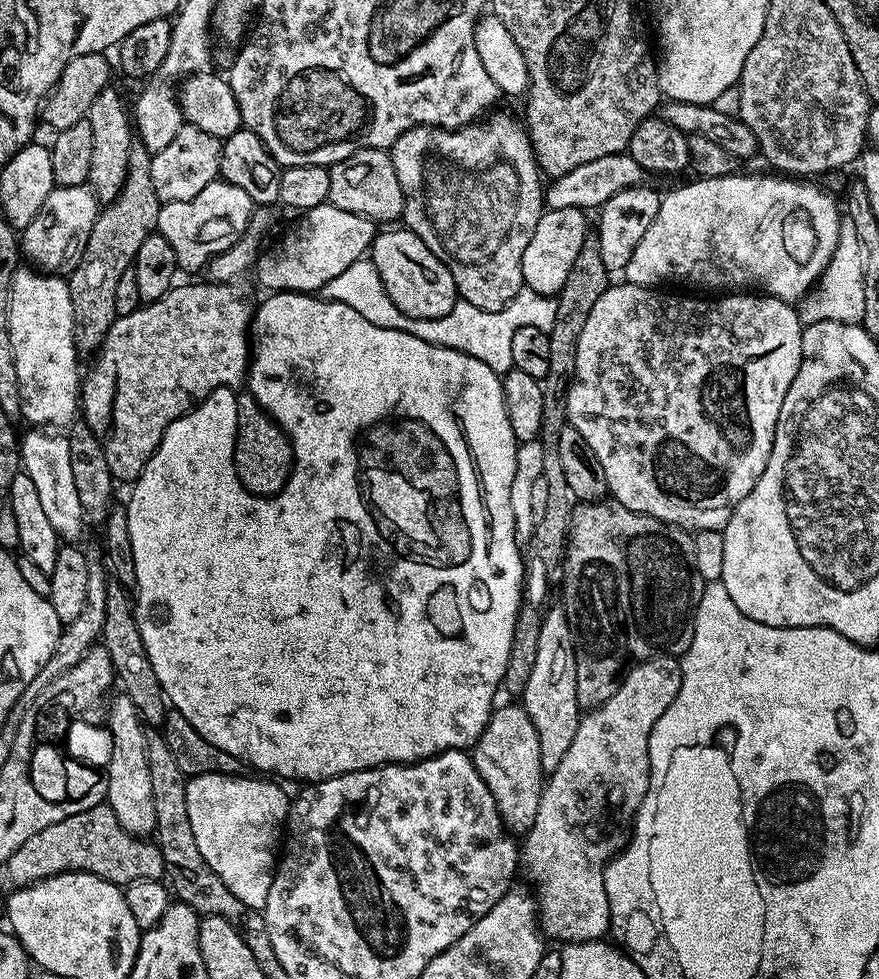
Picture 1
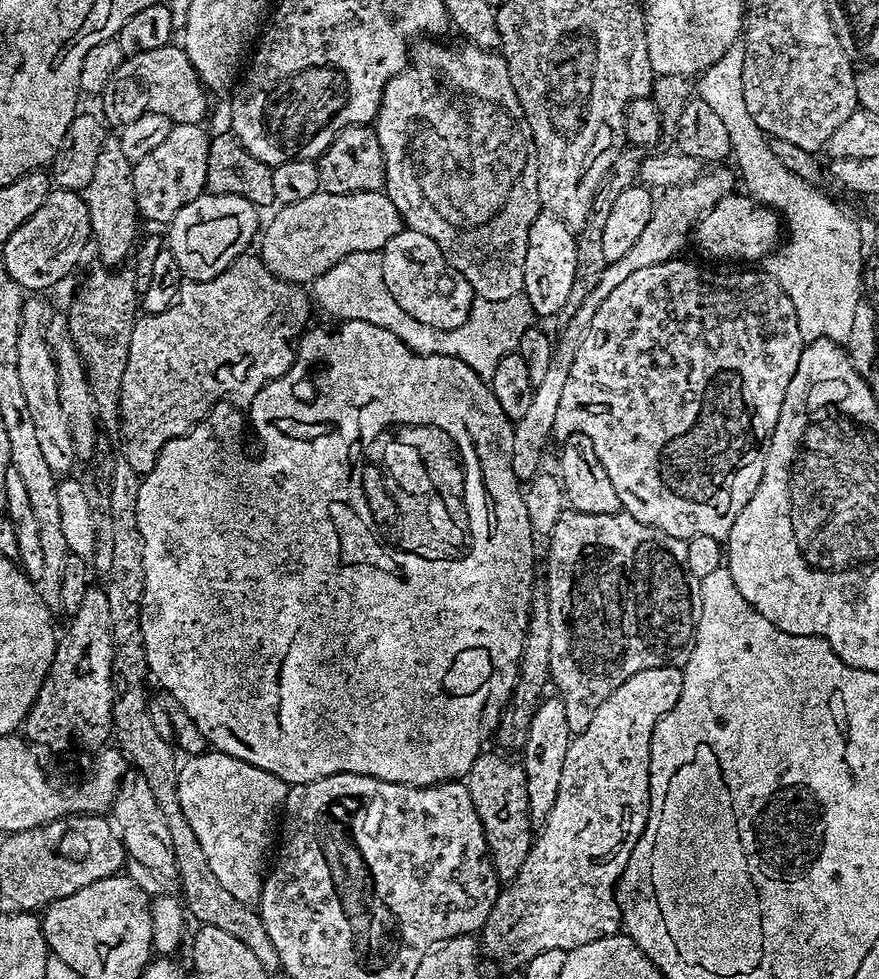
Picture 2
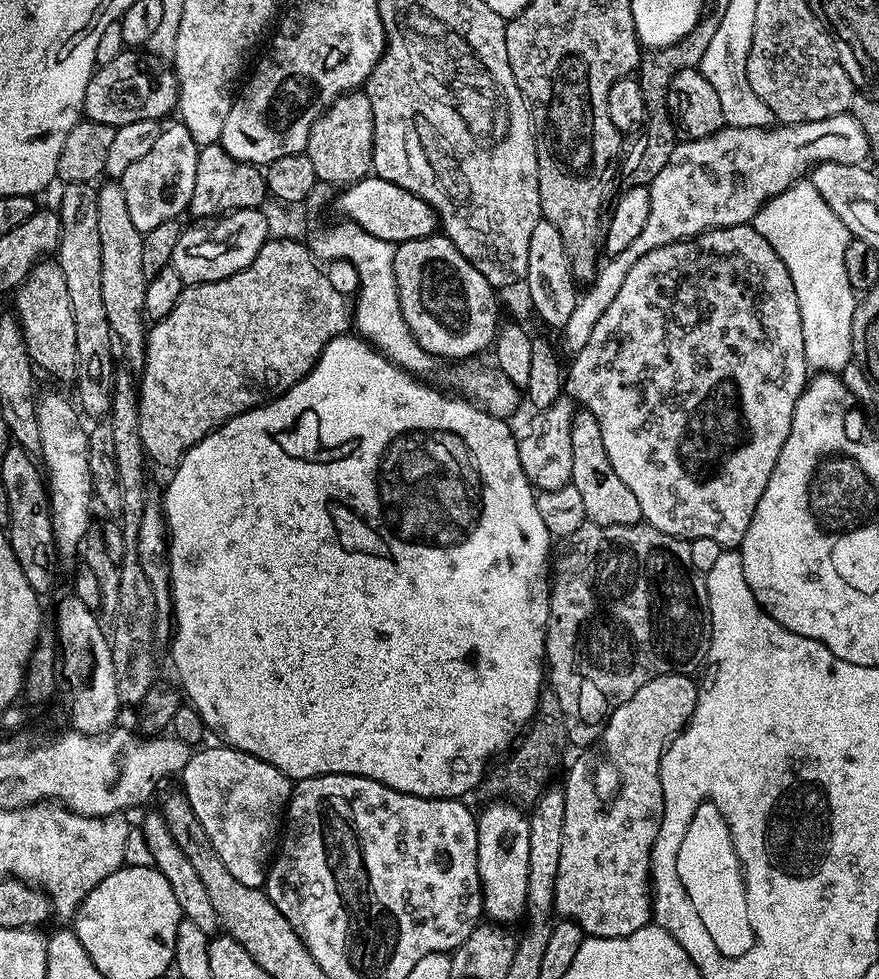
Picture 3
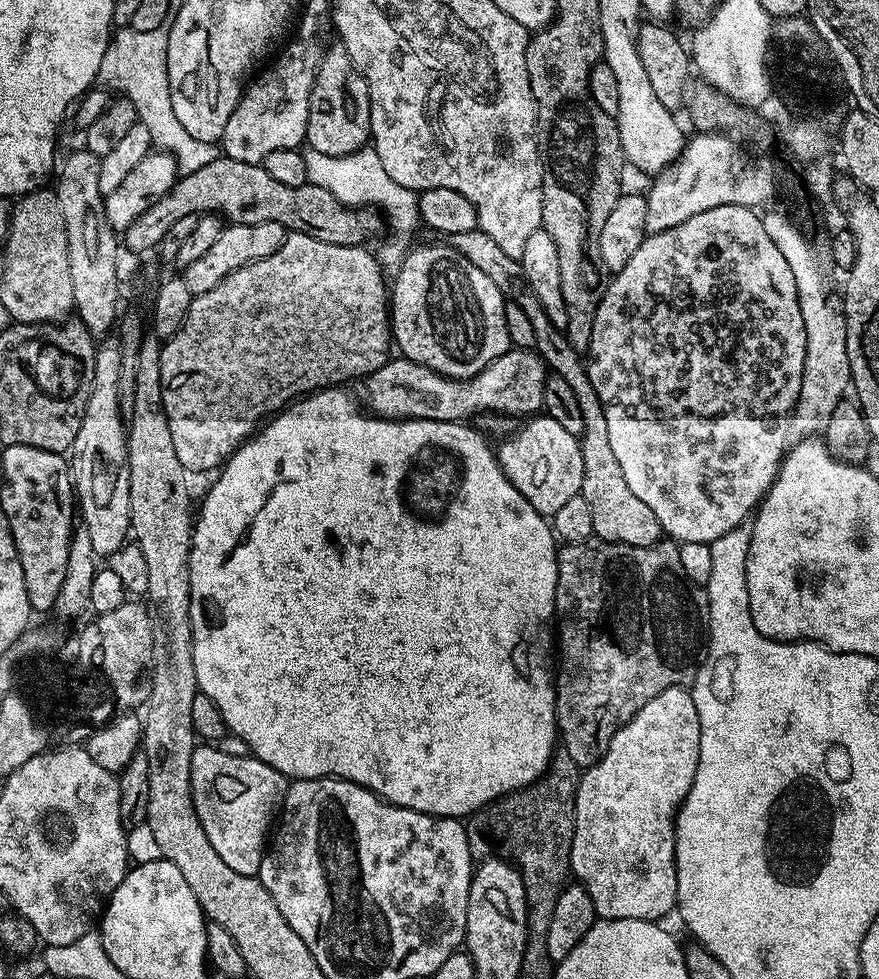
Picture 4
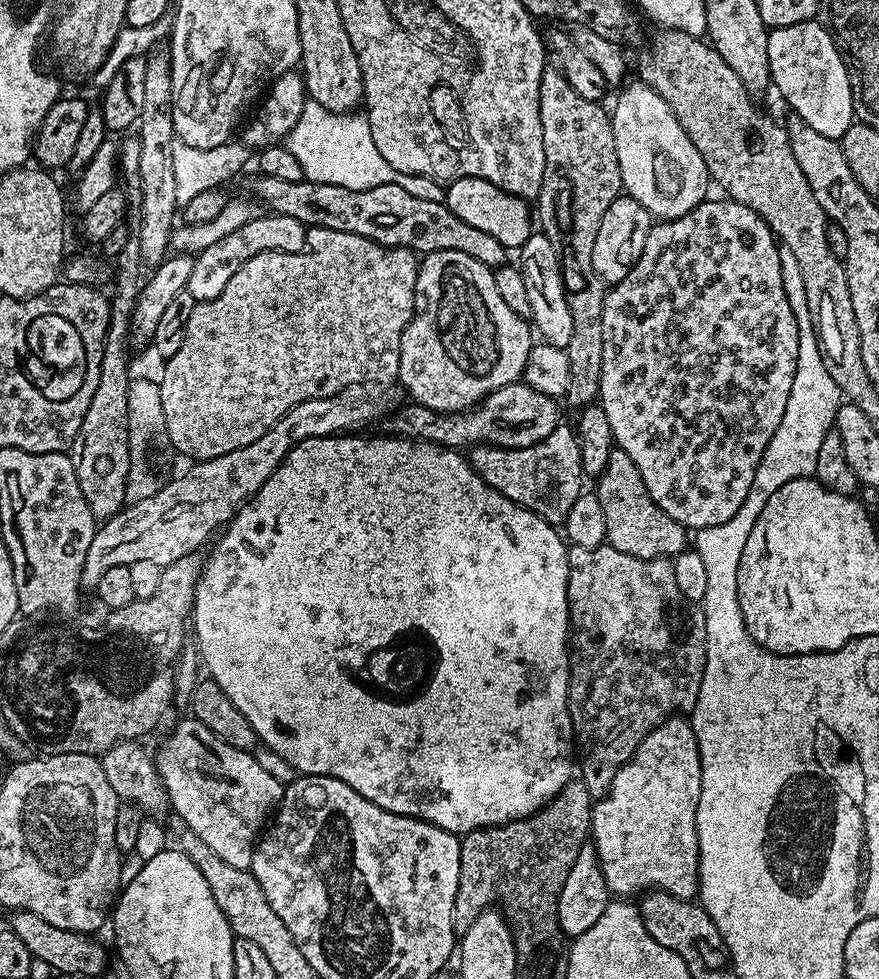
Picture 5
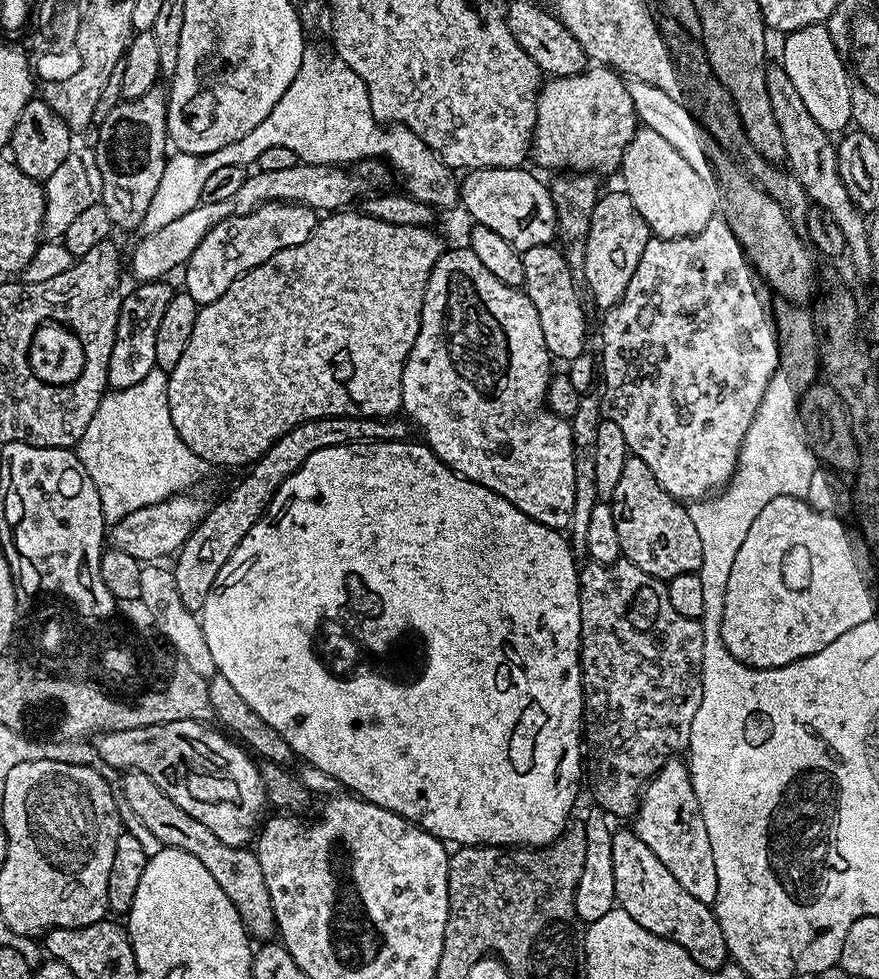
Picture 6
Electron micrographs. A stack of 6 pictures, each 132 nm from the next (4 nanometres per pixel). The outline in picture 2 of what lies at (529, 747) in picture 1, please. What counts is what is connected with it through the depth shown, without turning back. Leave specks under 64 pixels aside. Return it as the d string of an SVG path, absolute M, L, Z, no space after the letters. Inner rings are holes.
M481 751L467 774L466 783L470 790L470 798L478 810L478 816L484 827L488 852L492 855L492 864L496 868L497 877L501 881L510 882L522 870L522 864L526 862L526 854L532 849L534 821L528 809L523 763L516 761L515 764L508 757L511 755L503 751L488 751Z

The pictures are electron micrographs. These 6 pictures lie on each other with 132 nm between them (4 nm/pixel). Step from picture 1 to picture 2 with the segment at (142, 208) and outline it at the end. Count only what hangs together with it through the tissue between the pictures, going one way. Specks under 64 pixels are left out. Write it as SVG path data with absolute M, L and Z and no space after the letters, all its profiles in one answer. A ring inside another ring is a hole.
M95 266L80 284L72 305L66 311L68 333L84 363L84 373L96 403L96 419L103 431L111 437L120 436L120 395L122 374L130 350L130 338L138 319L138 291L132 274ZM137 308L137 312L136 312Z

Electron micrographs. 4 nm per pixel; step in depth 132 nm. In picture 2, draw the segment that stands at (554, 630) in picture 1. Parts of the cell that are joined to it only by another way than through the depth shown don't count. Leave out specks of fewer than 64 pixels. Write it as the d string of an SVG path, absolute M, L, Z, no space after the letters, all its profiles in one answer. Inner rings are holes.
M546 698L536 711L530 726L530 734L526 740L526 746L522 750L522 763L526 774L526 790L528 794L528 809L533 821L544 822L547 820L556 799L559 787L562 786L562 770L566 766L566 754L572 745L574 733L570 730L570 722L566 720L566 706L560 698Z

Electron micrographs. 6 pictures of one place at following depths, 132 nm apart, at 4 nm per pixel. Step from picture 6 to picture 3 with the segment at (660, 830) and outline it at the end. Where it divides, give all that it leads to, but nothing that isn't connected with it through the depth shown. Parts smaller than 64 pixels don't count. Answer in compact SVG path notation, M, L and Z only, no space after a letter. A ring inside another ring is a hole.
M672 672L646 682L630 702L622 702L622 706L614 710L598 743L589 751L593 752L574 761L568 772L568 784L563 785L566 818L558 858L555 911L561 912L559 915L563 919L579 924L589 937L616 939L634 934L648 924L653 915L650 895L652 847L664 817L660 759L670 741L687 728L694 714L698 684L692 680L695 679L691 675Z

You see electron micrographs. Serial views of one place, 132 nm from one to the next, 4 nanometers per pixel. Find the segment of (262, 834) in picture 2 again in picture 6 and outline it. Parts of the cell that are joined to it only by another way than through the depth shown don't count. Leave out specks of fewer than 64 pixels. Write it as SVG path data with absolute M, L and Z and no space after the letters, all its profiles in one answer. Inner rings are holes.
M165 720L163 724L159 724L158 726L142 726L138 730L114 730L113 732L102 732L95 737L96 752L100 755L101 762L109 764L112 768L141 772L142 774L146 774L146 778L154 778L158 790L162 790L166 794L166 798L170 798L178 806L182 806L182 810L186 810L186 814L198 818L198 822L202 822L202 826L207 826L207 828L214 834L214 838L226 842L226 846L230 846L231 848L242 848L257 835L258 825L262 820L260 811L262 811L263 808L266 808L264 780L260 776L260 768L258 767L257 761L253 759L253 757L249 755L239 743L233 742L223 731L217 730L215 727L212 727L213 729L208 727L212 726L198 720Z

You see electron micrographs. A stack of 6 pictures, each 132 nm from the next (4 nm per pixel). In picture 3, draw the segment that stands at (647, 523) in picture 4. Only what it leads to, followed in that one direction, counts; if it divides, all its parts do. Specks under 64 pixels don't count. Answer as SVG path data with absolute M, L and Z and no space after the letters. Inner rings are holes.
M580 410L572 417L570 430L570 446L574 454L574 466L570 483L582 494L582 503L586 505L587 523L598 526L630 526L642 520L642 506L638 506L638 498L634 498L634 490L614 474L610 466L610 458L606 454L606 446L602 442L602 430L598 426L598 418L587 410Z

